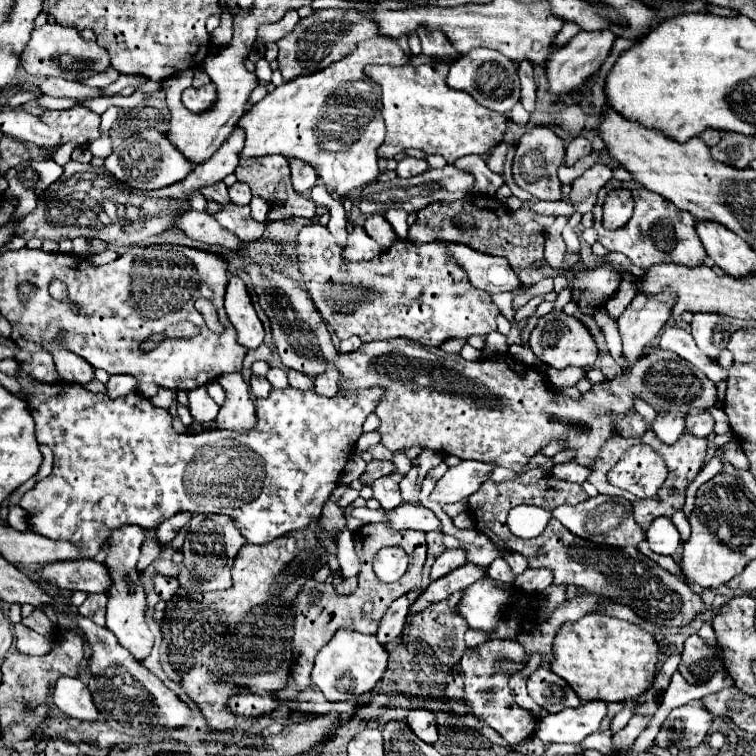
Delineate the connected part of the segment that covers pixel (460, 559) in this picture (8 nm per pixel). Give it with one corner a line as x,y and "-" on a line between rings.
447,549
447,551
441,553
441,555
437,557
437,561
433,563
429,579
431,579
431,581
437,581
439,577
445,577
447,573
455,571
455,569
461,567
461,565
465,565
465,551
461,551
461,549

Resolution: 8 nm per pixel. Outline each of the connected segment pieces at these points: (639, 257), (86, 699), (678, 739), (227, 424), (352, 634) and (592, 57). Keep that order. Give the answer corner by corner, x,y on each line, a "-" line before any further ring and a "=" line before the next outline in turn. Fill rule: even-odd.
609,181
599,191
599,201
593,207
593,217
595,217
595,229
599,235
599,243
607,251
619,251
619,253
627,255
631,259
631,263
637,267
653,267
659,263
677,263
677,265
685,265
685,267
699,267
707,255
697,237
695,219
691,217
691,213
683,213
681,209
675,209
675,205
671,205
671,201
667,201
665,197
659,197
659,193
651,193
637,181
631,181
631,183
-
613,187
627,187
635,193
635,213
623,229
617,229
615,233
607,233
607,229
603,229
603,225
601,225
601,207
603,207
603,199
607,195
607,191
611,191
=
59,677
53,685
53,703
67,715
79,721
97,721
97,707
89,689
77,677
=
691,701
671,711
665,725
659,731
655,747
677,745
679,749
693,749
706,739
711,729
713,715
703,707
701,701
=
225,373
217,379
225,391
225,403
215,419
217,429
233,429
239,433
249,431
255,425
255,405
249,395
245,377
237,373
=
341,629
335,637
317,653
311,671
311,681
323,691
327,701
341,701
345,695
355,697
369,693
383,677
387,669
389,653
379,645
375,635
363,635
353,629
=
609,29
603,31
579,31
567,45
559,47
547,61
547,79
549,79
549,89
551,93
567,93
575,87
579,87
587,77
593,77
599,73
603,61
611,53
615,43
615,35

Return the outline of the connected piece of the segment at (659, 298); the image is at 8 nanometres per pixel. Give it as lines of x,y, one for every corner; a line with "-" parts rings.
669,287
659,293
639,291
635,295
635,299
617,319
617,325
621,327
623,353
627,361
635,363
641,357
643,349
653,343
653,339
669,321
675,303
677,293

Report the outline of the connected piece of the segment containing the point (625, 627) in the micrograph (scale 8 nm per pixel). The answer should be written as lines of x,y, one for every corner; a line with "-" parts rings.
591,613
575,625
563,625
555,637
555,661
551,671
563,677
581,701
633,701
653,687
657,675
659,645
655,637
629,621

